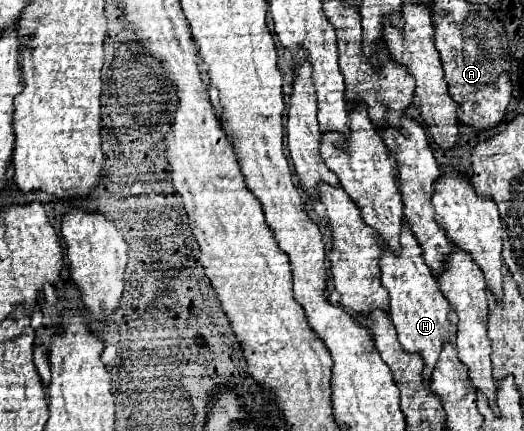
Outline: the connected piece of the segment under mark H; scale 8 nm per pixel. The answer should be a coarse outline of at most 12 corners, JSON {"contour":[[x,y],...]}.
{"contour":[[409,223],[401,255],[383,249],[381,283],[405,353],[427,385],[457,313]]}

